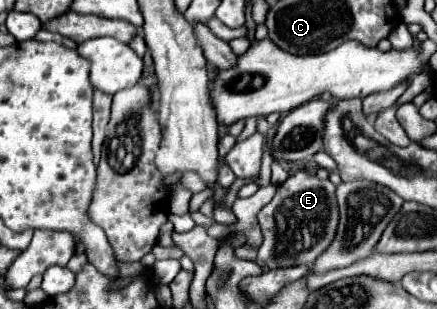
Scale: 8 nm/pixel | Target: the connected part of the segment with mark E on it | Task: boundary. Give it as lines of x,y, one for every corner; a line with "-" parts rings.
297,171
285,183
277,187
275,197
259,211
259,225
263,231
263,245
259,247
257,261
269,269
291,267
307,263
311,267
313,259
329,247
337,231
337,199
335,185
327,179
321,181
307,171

